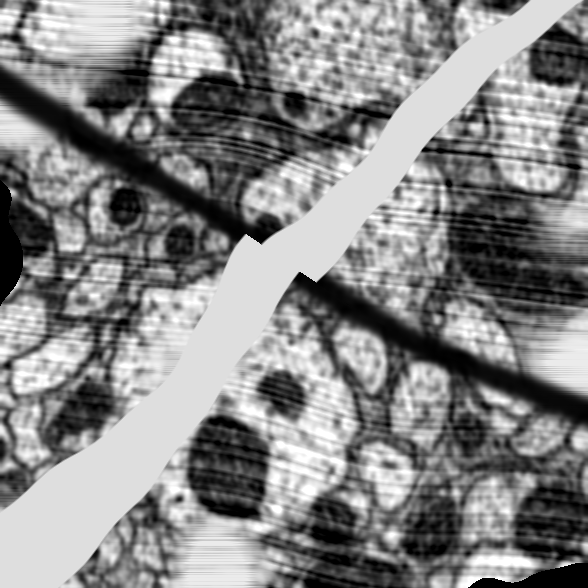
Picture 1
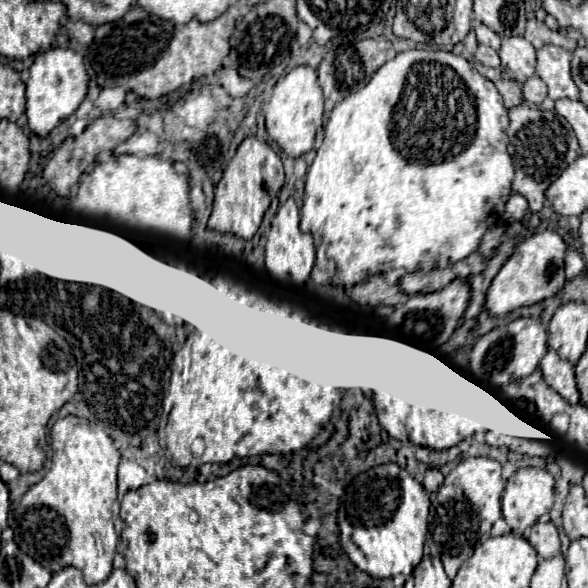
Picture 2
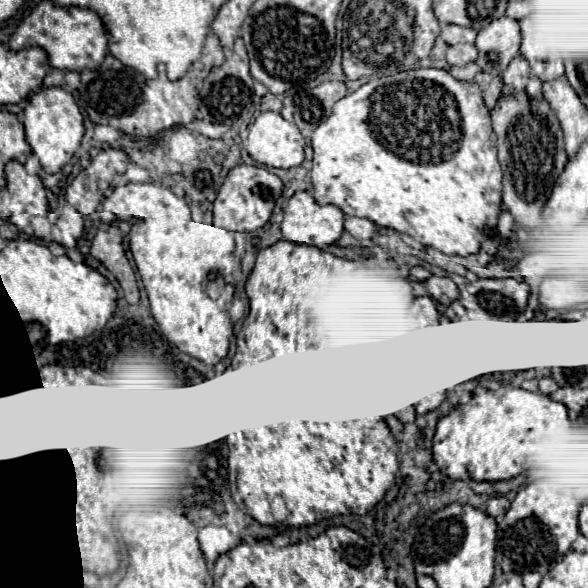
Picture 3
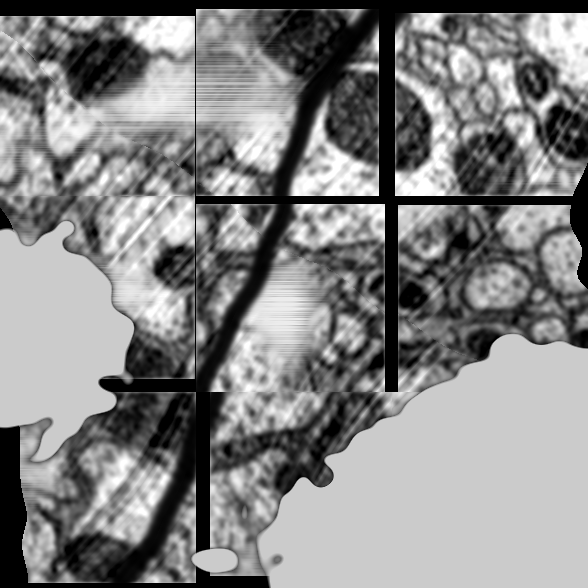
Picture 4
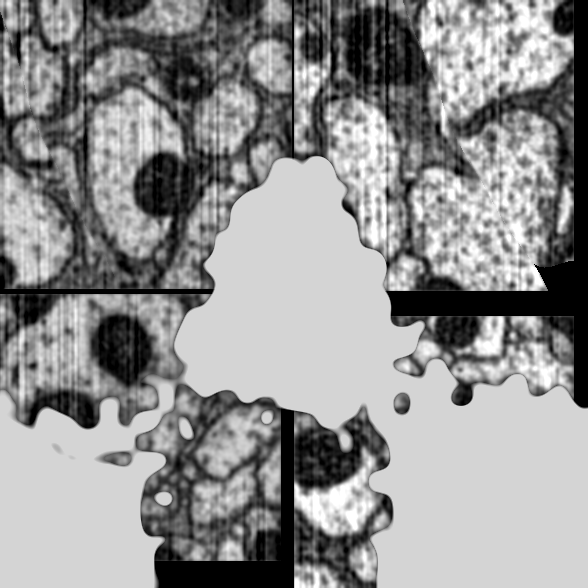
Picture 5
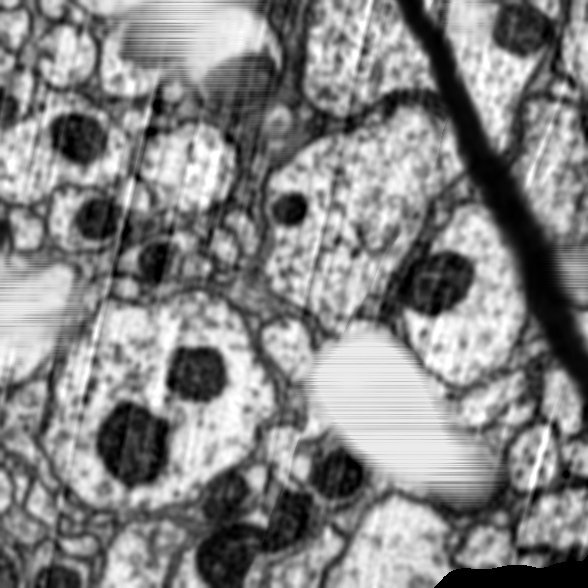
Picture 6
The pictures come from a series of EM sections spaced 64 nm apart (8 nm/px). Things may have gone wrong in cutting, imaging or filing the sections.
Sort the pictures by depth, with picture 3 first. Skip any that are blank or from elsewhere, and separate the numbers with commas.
3, 2, 4, 1, 6, 5

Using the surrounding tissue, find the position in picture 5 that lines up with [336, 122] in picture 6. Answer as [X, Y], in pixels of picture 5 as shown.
[525, 104]

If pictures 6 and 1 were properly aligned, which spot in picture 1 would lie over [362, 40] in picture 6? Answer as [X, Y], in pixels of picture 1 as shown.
[324, 48]

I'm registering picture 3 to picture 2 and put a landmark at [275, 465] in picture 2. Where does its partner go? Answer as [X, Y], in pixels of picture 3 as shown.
[356, 522]

